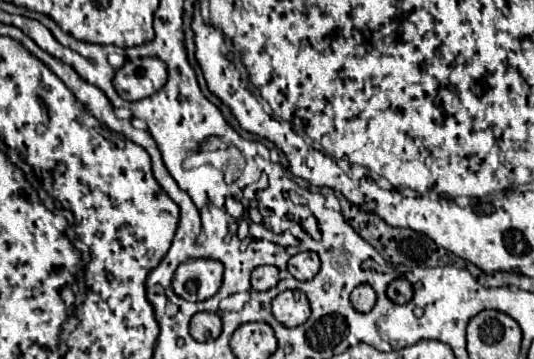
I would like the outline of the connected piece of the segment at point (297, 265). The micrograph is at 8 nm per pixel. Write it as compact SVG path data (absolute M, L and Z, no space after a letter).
M306 251L306 253L298 253L294 257L290 257L288 261L288 273L292 277L296 277L298 281L308 281L312 279L316 273L320 271L320 259L316 253Z

